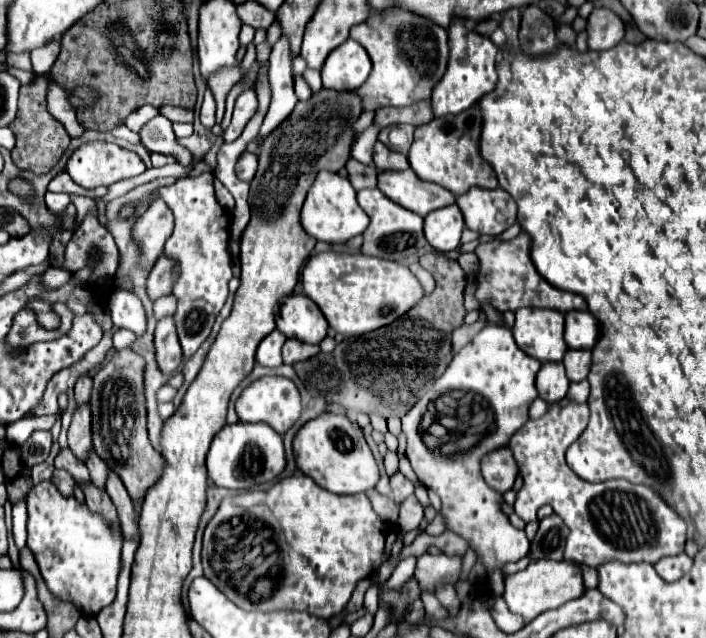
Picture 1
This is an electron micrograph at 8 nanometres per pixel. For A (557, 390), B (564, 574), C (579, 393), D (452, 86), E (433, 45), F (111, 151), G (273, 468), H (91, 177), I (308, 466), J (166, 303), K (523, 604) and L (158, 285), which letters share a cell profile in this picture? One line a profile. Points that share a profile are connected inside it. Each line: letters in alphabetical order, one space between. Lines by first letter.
A
B K
C
D
E
F H
G
I
J
L

